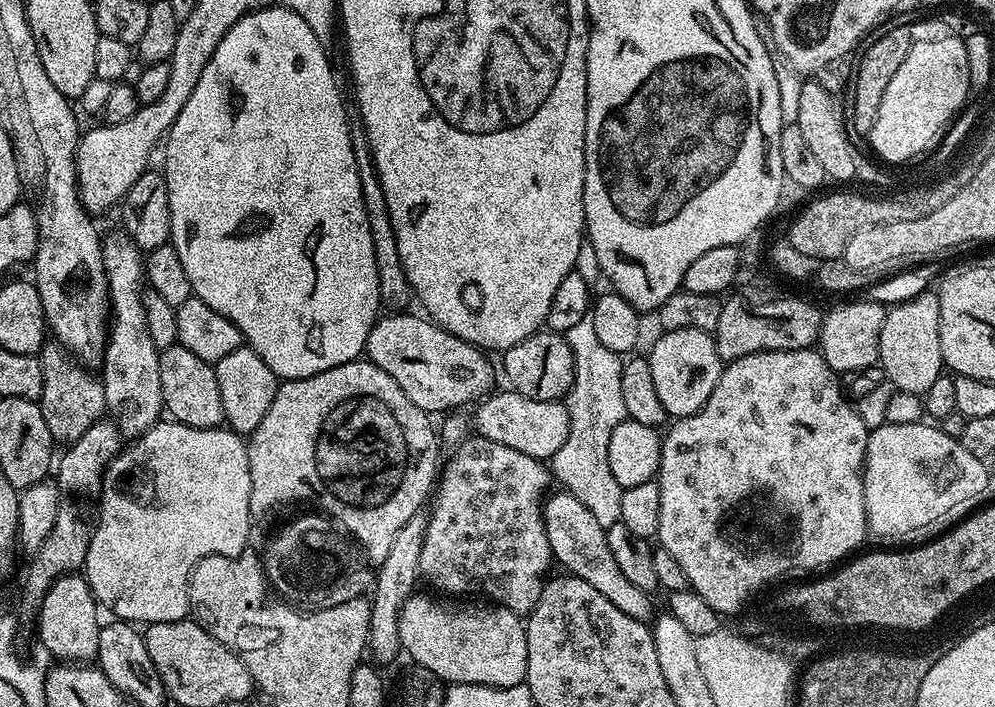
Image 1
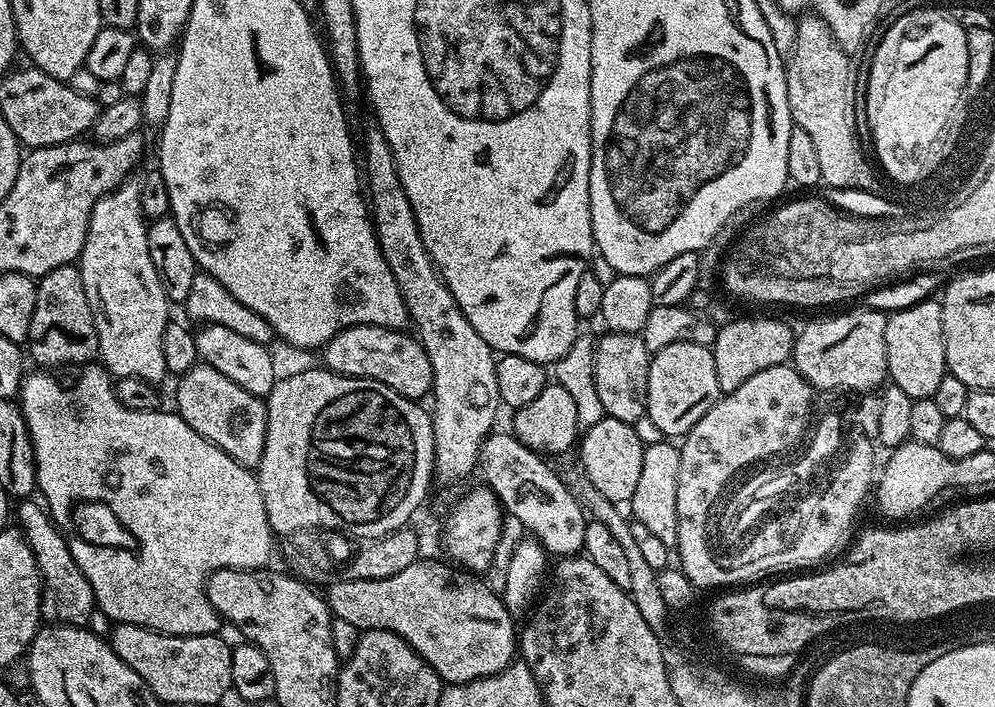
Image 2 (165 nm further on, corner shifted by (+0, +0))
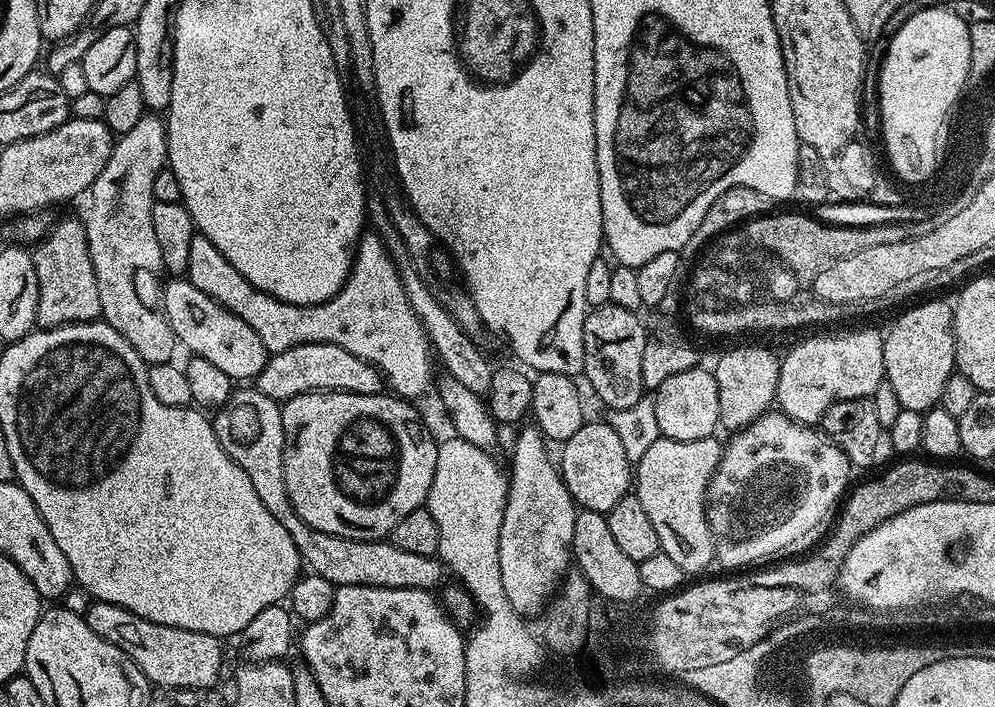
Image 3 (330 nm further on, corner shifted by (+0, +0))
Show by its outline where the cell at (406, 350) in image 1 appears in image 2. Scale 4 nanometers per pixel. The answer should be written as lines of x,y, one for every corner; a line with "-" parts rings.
355,324
354,326
350,326
349,328
344,328
335,336
334,338
330,338
330,342
324,345
322,349
322,355
324,355
324,360
322,360
323,367
328,368
332,372
337,372
338,374
342,374
343,376
365,376
366,378
370,378
371,380
377,380
378,382
382,382
386,386
390,386
390,390
394,390
398,394
402,394
408,400
414,400
417,402
423,401
423,396
426,397
432,391
432,367
430,366
430,362
428,361
428,355
426,354
426,350
421,346
419,339
415,335
409,334
407,331
398,329
398,328
383,328
382,326
378,326
377,324

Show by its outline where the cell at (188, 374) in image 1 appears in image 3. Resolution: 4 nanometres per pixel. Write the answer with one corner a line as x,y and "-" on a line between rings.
244,386
233,391
232,396
223,406
215,409
211,417
212,429
216,432
218,442
226,454
242,470
246,470
246,478
254,485
254,490
274,514
274,519
286,526
286,534
294,538
294,546
298,550
301,561
307,571
321,576
333,586
341,584
369,584
379,588
423,588
436,590
445,583
445,565
435,555
427,556
427,551
413,550
408,546
392,543
391,539
351,540
345,536
326,534
314,526
307,524
294,510
290,502
290,494
286,490
286,474
284,473
284,427
282,426
281,405
277,401
266,398
266,394
257,392
255,387

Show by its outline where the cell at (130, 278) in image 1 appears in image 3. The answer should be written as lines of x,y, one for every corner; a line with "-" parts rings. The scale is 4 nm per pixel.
156,114
140,117
129,132
122,133
112,145
110,162
102,166
102,174
90,189
92,209
83,217
86,242
90,246
90,262
94,262
94,278
98,278
98,298
101,317
134,350
138,350
147,364
167,364
178,349
178,341
170,322
164,313
164,289
162,287
162,250
158,250
158,238
154,234
154,178
165,168
168,162
168,129
165,121

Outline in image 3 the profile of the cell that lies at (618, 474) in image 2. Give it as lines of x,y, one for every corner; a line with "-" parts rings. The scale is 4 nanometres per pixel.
586,422
569,440
563,441
558,456
558,476
583,511
606,514
634,484
634,464
628,460
622,439
603,422

